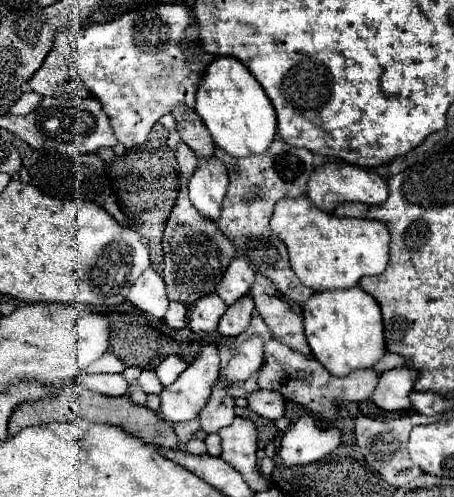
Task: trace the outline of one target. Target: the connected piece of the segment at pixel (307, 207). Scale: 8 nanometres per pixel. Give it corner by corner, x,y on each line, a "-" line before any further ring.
307,195
279,199
271,227
289,249
295,275
313,291
355,287
365,275
381,275
389,261
389,231
381,221
337,217
313,207

